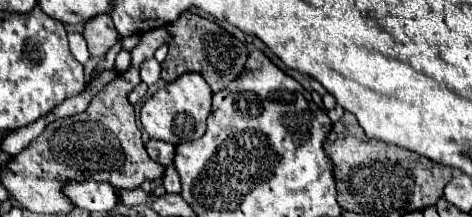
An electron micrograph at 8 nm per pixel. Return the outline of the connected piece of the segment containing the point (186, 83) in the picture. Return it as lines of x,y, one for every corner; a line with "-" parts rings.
196,72
184,74
176,82
170,82
164,88
160,88
156,94
152,94
144,102
144,106
140,110
140,122
142,122
144,130
150,134
150,138
154,138
154,140
164,140
174,146
178,146
180,142
196,140
206,132
206,116
210,112
212,97
210,86
204,82
204,78
200,74
196,74

